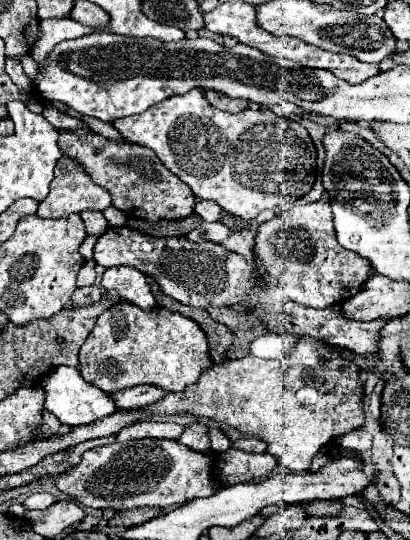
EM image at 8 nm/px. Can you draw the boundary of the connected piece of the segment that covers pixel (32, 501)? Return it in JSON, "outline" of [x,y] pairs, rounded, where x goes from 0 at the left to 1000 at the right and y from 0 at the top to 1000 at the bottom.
{"outline":[[[85,913],[85,917],[66,920],[66,928],[61,928],[66,943],[115,943],[129,931],[134,931],[134,920],[120,913]]]}

